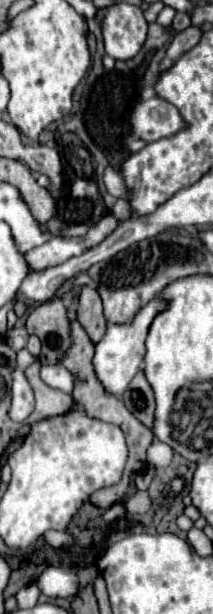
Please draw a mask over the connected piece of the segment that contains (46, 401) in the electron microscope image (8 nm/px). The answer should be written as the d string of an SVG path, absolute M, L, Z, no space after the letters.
M40 361L32 363L28 369L26 369L26 377L36 393L36 407L32 411L32 415L24 421L28 425L36 423L36 421L42 421L42 419L48 419L48 417L54 417L54 415L62 415L62 413L68 413L72 407L74 407L74 399L72 395L66 395L54 387L48 387L42 379L40 379Z

